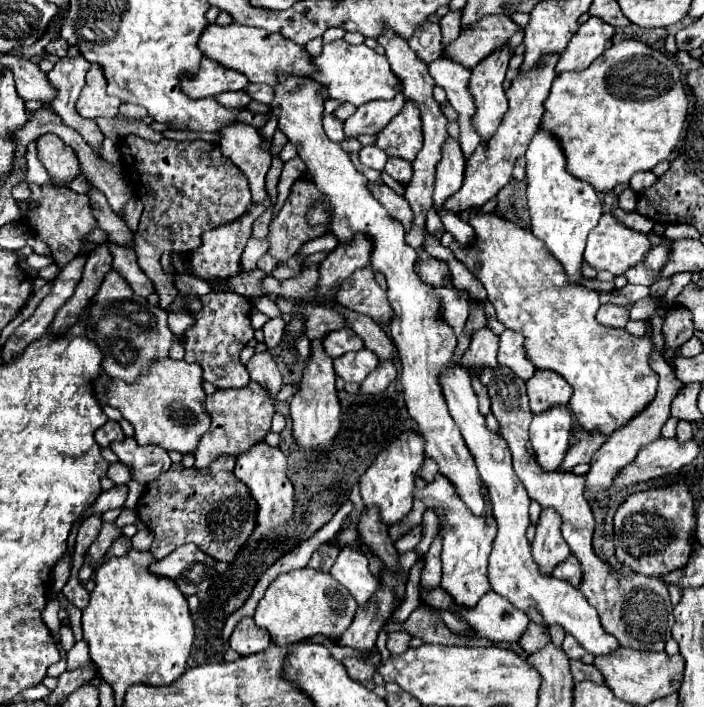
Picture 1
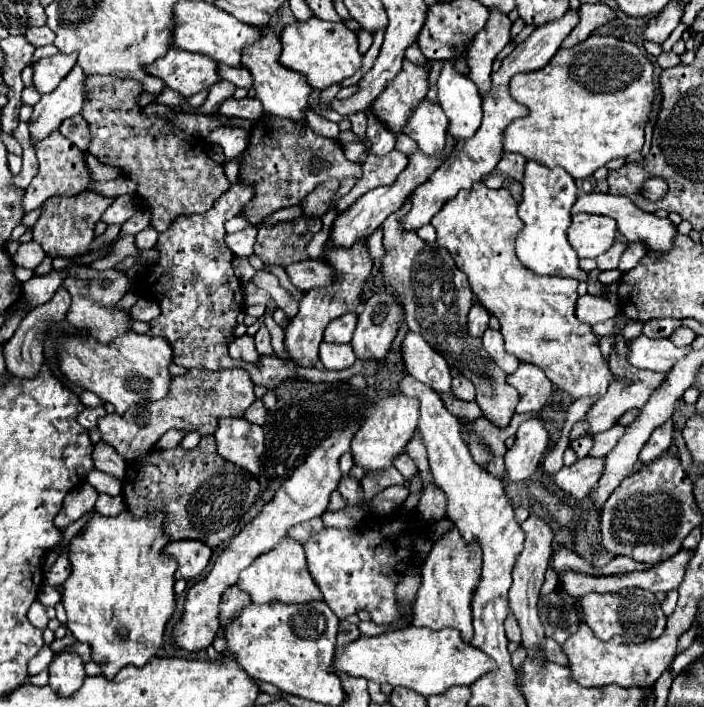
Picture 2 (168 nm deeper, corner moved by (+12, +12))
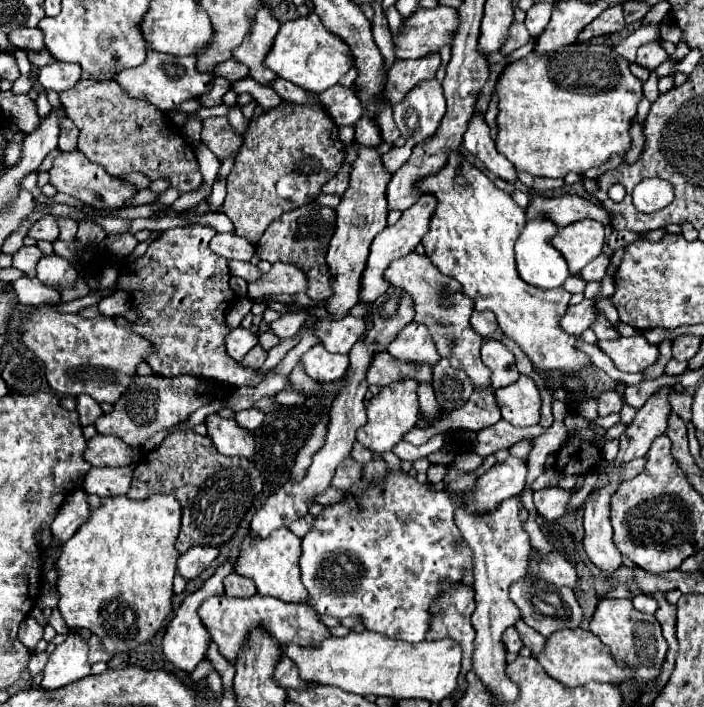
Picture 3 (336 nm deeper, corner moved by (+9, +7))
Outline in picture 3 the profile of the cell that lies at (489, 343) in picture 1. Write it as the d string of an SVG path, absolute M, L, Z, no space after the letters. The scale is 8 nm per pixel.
M473 311L473 315L471 315L471 325L473 325L473 329L479 333L479 335L483 335L483 337L489 337L493 331L497 331L497 317L495 317L495 313L491 313L491 311Z

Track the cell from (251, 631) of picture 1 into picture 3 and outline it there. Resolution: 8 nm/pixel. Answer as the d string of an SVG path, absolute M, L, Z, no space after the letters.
M231 573L223 579L225 585L225 595L227 597L253 597L257 593L255 583L251 583L251 579L247 577L239 577L237 573Z

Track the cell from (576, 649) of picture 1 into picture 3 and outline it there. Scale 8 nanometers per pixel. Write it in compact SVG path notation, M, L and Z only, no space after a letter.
M523 577L511 585L511 601L519 607L521 619L543 637L549 637L559 629L567 629L567 627L575 629L583 619L581 607L571 587L557 587L547 581L529 581L527 577Z

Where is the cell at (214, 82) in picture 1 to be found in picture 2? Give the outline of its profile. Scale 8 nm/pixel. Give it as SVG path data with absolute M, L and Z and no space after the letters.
M176 46L170 48L164 58L152 62L146 72L162 78L168 88L180 92L184 98L190 98L220 80L218 64L212 58Z

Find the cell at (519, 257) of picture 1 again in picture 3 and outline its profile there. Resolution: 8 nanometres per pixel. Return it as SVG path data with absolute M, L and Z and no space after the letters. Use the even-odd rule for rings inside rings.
M455 151L443 171L421 179L417 189L421 195L433 195L437 201L429 221L429 231L421 241L425 253L441 273L461 283L463 293L475 301L475 309L493 311L503 333L523 349L537 369L575 373L581 367L589 367L589 357L575 347L577 337L559 329L559 321L569 307L571 293L563 287L553 291L531 289L531 285L523 285L523 279L519 279L513 245L527 223L525 209L521 209L509 193L497 189L485 173ZM459 173L465 177L463 185L455 183Z

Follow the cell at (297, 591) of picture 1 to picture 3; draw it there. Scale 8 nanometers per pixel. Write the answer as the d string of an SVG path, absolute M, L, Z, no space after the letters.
M287 527L277 529L269 537L247 535L241 541L241 551L235 563L235 571L243 577L251 577L257 585L259 595L271 595L289 603L305 603L307 591L303 589L303 583L301 583L299 553L301 553L301 539L295 537Z

